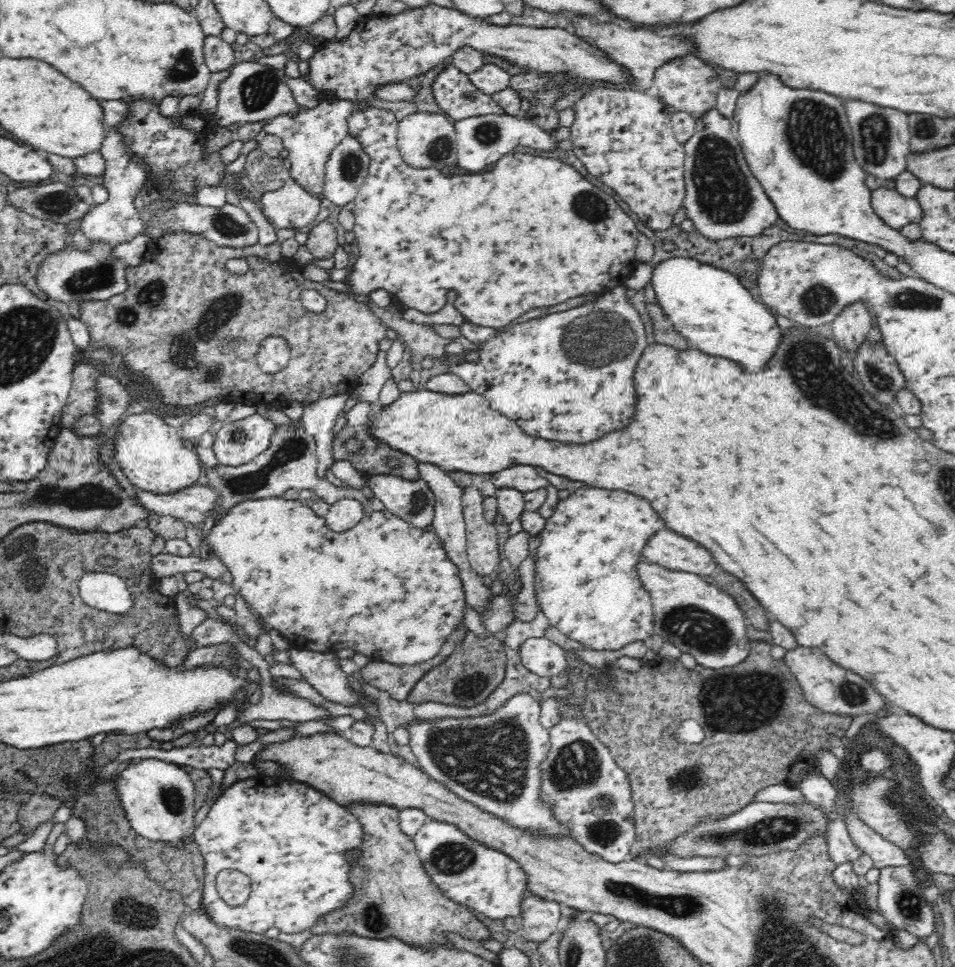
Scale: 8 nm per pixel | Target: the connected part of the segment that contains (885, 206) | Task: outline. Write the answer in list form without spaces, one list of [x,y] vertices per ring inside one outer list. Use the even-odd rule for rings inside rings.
[[[878,188],[871,192],[874,210],[888,225],[899,229],[907,224],[919,224],[924,209],[916,197],[901,195],[895,189]]]

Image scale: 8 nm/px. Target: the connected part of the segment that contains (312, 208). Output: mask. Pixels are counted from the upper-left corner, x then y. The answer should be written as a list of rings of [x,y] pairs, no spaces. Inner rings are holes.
[[[290,176],[278,190],[262,195],[260,208],[275,228],[302,228],[320,214],[324,193],[308,191]]]

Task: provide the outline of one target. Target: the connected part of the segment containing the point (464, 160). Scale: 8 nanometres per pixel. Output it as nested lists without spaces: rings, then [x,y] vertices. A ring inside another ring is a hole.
[[[487,114],[472,116],[455,121],[458,164],[464,169],[480,172],[488,168],[488,164],[496,164],[502,156],[510,154],[516,148],[536,148],[536,150],[554,149],[554,138],[549,131],[540,128],[532,119],[513,117],[508,114]]]

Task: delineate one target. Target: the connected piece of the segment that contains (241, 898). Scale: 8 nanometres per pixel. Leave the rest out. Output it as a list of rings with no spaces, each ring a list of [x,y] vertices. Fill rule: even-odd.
[[[226,869],[218,874],[217,889],[229,906],[239,908],[252,894],[252,881],[242,872]]]

